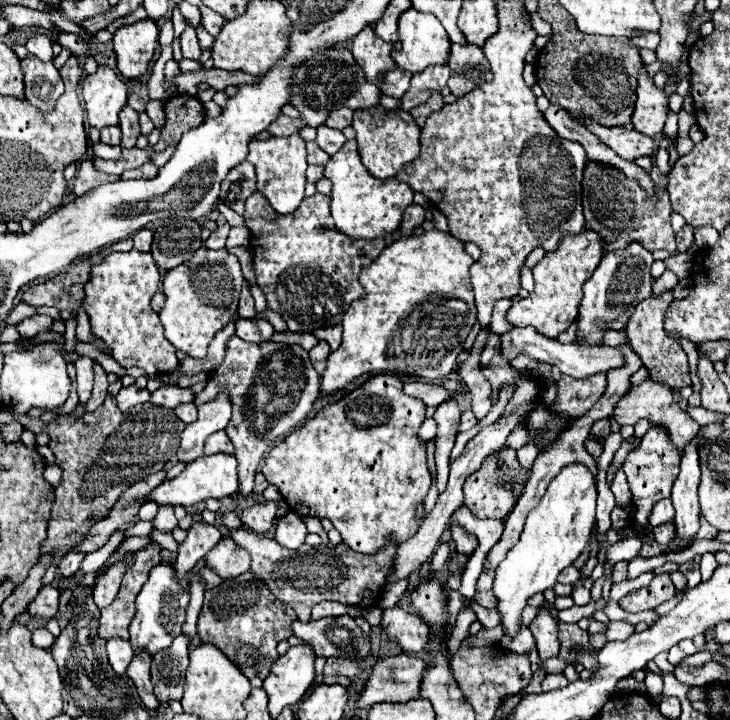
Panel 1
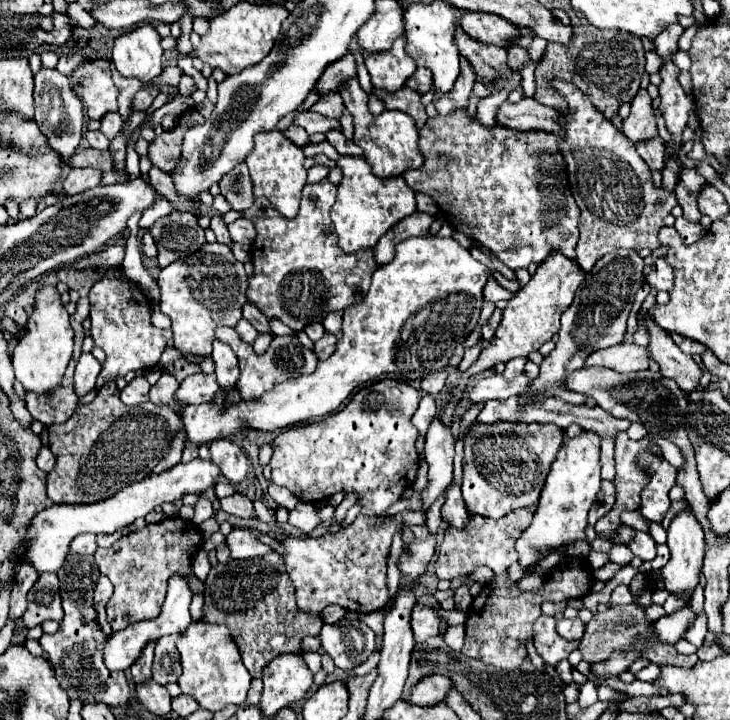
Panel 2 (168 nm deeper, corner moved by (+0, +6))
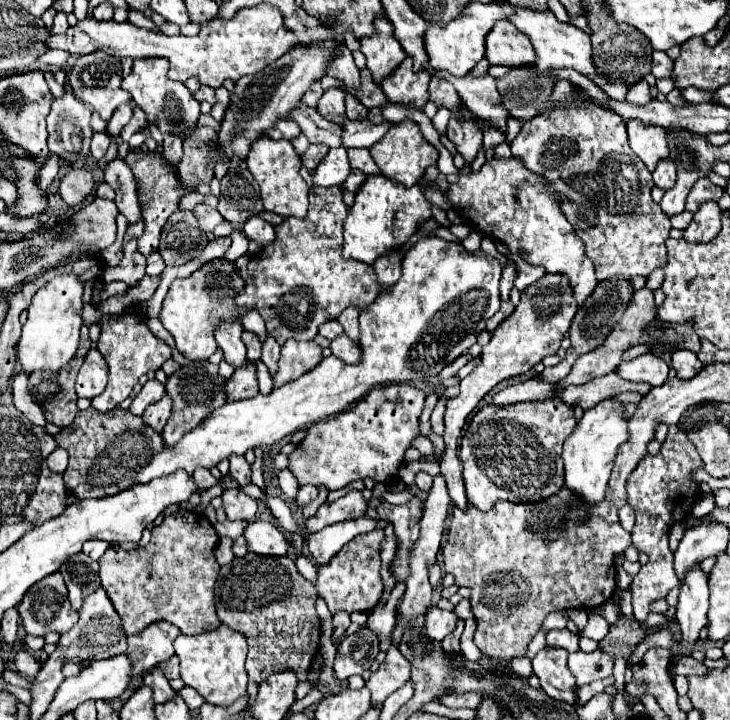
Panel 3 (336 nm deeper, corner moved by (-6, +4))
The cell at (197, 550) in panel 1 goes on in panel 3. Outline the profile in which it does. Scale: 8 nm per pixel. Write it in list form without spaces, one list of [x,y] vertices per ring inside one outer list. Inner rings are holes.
[[[153,622],[143,632],[127,638],[127,658],[131,660],[131,674],[141,676],[157,664],[169,660],[173,652],[173,640],[179,636],[179,628],[171,622]]]

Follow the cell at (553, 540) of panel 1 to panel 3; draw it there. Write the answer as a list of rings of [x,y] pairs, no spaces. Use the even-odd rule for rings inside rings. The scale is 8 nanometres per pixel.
[[[603,400],[595,408],[587,410],[581,422],[575,426],[573,434],[563,444],[563,462],[565,462],[565,488],[577,494],[585,506],[599,504],[605,500],[607,480],[613,468],[613,460],[621,442],[627,440],[627,418],[621,416],[617,400]]]

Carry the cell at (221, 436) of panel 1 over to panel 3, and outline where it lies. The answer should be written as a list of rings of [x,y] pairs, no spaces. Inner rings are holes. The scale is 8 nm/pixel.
[[[231,456],[231,458],[229,458],[229,464],[231,464],[229,476],[231,476],[239,486],[245,486],[245,484],[251,482],[251,464],[245,460],[245,456]]]

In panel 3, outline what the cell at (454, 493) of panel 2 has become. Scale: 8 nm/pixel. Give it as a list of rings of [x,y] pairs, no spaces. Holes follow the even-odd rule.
[[[531,284],[521,292],[521,302],[519,306],[513,310],[513,314],[509,318],[505,318],[497,330],[491,334],[491,342],[481,350],[481,364],[467,376],[461,380],[461,392],[455,398],[447,400],[447,410],[445,410],[445,444],[447,444],[447,452],[441,460],[441,474],[447,480],[447,488],[449,488],[449,496],[453,500],[453,504],[467,512],[469,502],[465,496],[465,484],[463,484],[463,466],[461,460],[457,456],[457,442],[461,436],[461,430],[465,426],[467,416],[473,412],[473,408],[479,404],[479,400],[501,380],[511,378],[511,376],[519,376],[525,374],[533,368],[533,364],[537,364],[543,356],[547,354],[555,354],[559,350],[559,342],[561,336],[569,330],[569,324],[575,316],[577,310],[577,300],[571,292],[571,286],[563,286],[561,294],[555,296],[555,302],[549,302],[547,294],[539,294],[539,284]]]

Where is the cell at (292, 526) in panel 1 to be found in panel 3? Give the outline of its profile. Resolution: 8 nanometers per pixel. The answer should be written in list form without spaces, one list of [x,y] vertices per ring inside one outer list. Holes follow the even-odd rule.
[[[349,492],[347,496],[335,500],[331,506],[319,506],[317,514],[307,518],[305,530],[319,532],[321,528],[335,524],[335,522],[361,518],[361,516],[365,516],[365,510],[367,510],[367,502],[361,496],[361,492]]]

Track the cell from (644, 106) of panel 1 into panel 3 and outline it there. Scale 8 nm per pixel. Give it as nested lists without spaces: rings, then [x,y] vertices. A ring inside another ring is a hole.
[[[627,120],[627,134],[631,150],[645,162],[645,166],[653,172],[661,158],[667,158],[667,134],[665,128],[643,124],[641,120]]]

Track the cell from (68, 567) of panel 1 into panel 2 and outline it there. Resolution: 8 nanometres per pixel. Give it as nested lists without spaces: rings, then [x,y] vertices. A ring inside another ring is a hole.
[[[81,534],[73,540],[71,554],[95,554],[95,548],[97,548],[95,534]]]

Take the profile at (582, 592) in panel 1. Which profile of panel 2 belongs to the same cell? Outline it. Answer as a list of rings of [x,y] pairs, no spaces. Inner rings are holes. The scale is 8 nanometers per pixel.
[[[608,561],[602,568],[595,569],[593,574],[594,577],[602,582],[607,582],[613,578],[613,576],[619,571],[622,565]]]

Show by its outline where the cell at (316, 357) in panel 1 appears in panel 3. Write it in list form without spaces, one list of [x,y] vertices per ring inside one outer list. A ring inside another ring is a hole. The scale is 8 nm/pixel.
[[[337,336],[333,342],[331,342],[331,352],[333,352],[333,356],[337,356],[337,358],[341,358],[343,362],[347,362],[347,364],[355,364],[355,362],[359,362],[359,354],[361,354],[361,348],[359,348],[359,344],[357,342],[353,342],[353,340],[349,340],[347,336]]]

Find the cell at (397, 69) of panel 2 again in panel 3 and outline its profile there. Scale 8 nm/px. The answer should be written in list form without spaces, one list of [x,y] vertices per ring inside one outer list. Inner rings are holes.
[[[407,56],[399,68],[387,80],[383,80],[381,88],[389,102],[403,102],[403,104],[415,104],[417,108],[423,108],[427,102],[427,84],[431,74],[427,70],[413,70],[413,60]]]

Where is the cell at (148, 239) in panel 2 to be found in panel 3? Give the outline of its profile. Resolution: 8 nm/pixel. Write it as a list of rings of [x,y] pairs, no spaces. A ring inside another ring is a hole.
[[[155,250],[155,252],[151,252],[151,256],[147,256],[147,274],[149,276],[157,276],[157,274],[161,274],[165,270],[165,262],[163,262],[163,258],[161,258],[161,254]]]

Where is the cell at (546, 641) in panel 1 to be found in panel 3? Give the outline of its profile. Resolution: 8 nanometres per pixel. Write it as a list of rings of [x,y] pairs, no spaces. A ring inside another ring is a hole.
[[[545,646],[533,658],[533,672],[541,680],[541,688],[551,698],[573,704],[575,702],[575,696],[573,696],[575,678],[571,676],[567,668],[567,656],[569,652],[563,652],[563,648]]]

